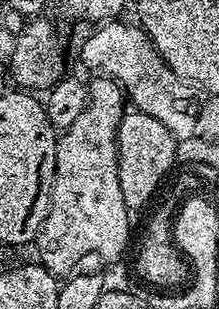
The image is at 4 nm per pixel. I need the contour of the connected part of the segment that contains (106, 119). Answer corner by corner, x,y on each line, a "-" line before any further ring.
94,77
89,80
88,90
90,92
90,100
86,103
84,113
80,113
80,117
76,117
76,121
72,121
72,125
65,128
58,136
58,148
56,149
56,177
52,185
52,197
50,198
50,208
48,209
48,217
44,221
44,225
38,231
36,240
36,248
38,247
37,262
41,263
47,271
52,272
55,277
69,277
79,270
78,267
85,259
99,259
102,263
114,263
126,251
126,246
130,243
130,215
131,208
127,207
124,201
124,189
120,189
120,173
118,172
118,126
124,114
124,92
121,87
112,79
105,77

